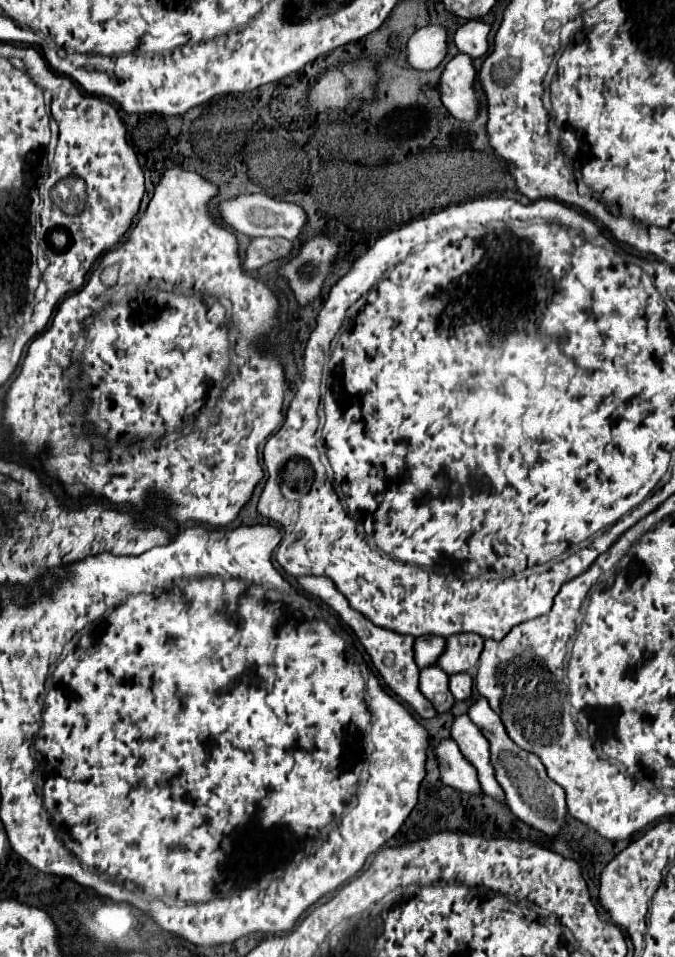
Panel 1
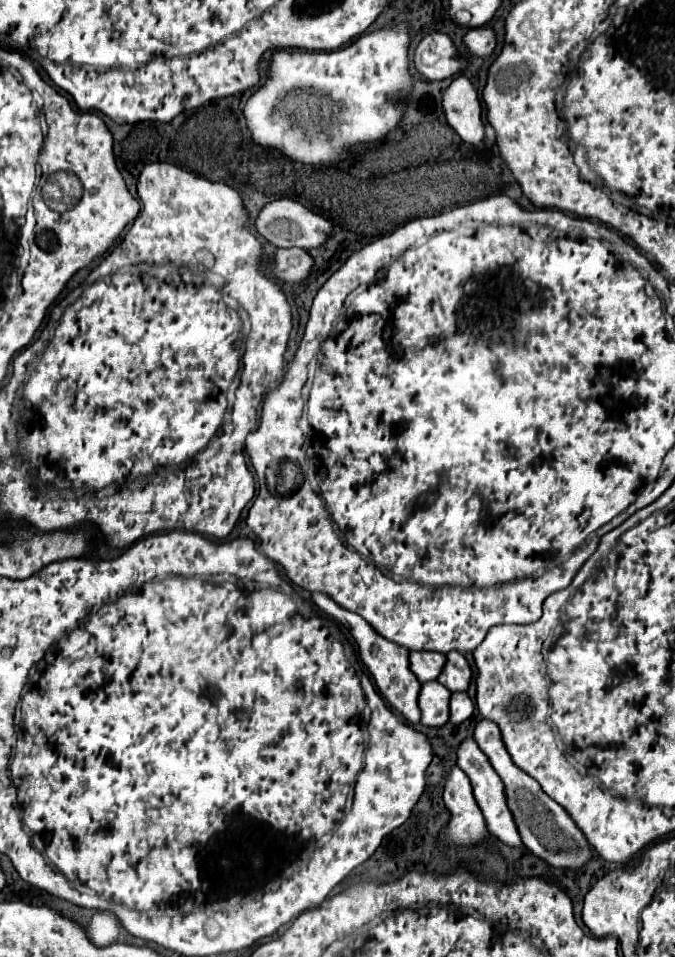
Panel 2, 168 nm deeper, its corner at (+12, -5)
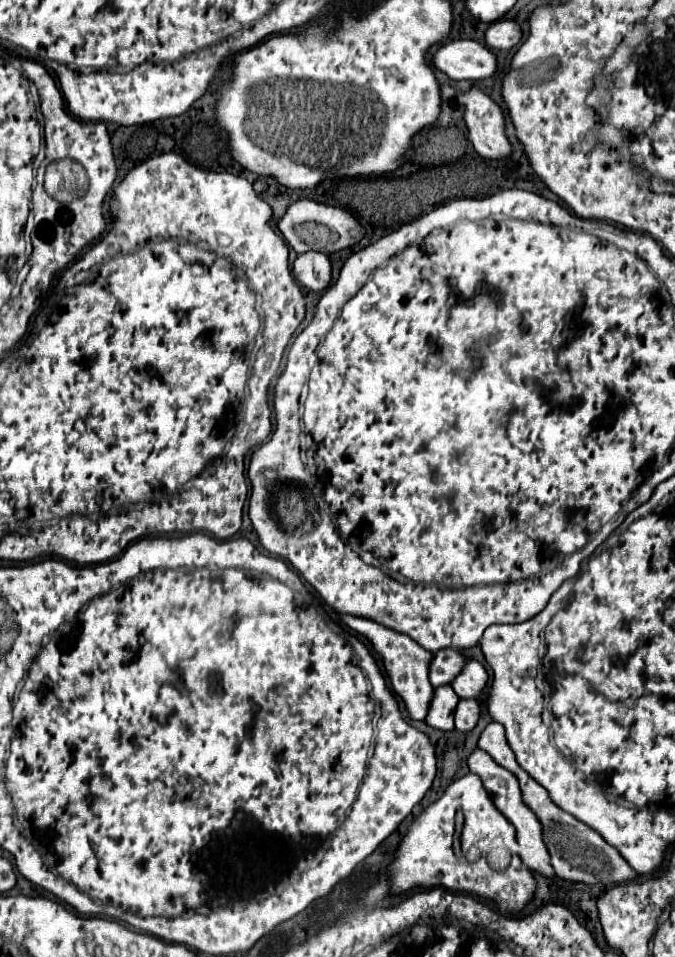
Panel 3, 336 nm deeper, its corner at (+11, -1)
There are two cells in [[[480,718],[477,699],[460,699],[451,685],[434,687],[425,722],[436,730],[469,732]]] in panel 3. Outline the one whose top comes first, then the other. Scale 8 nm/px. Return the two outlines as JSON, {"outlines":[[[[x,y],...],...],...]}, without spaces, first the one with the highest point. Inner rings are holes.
{"outlines":[[[[451,685],[434,687],[425,722],[436,730],[454,730],[454,712],[459,701]]],[[[460,699],[454,712],[454,726],[461,732],[469,732],[476,727],[480,718],[480,705],[477,699]]]]}

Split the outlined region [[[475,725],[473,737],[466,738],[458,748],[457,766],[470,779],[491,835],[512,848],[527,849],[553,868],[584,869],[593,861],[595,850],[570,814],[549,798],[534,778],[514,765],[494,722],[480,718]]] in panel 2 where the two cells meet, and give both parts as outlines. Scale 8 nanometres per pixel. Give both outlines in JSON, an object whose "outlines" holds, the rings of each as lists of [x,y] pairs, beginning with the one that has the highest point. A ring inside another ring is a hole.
{"outlines":[[[[480,718],[475,725],[473,740],[478,748],[486,754],[493,770],[504,783],[506,801],[514,816],[525,849],[553,868],[568,869],[569,871],[584,869],[593,861],[595,850],[570,814],[558,802],[549,798],[538,782],[534,781],[534,778],[514,765],[510,754],[503,745],[500,729],[494,722]]],[[[473,737],[466,738],[464,742],[461,742],[457,751],[457,766],[470,779],[476,802],[480,807],[482,815],[484,815],[488,831],[491,835],[498,838],[503,844],[507,844],[507,846],[525,849],[525,844],[522,842],[522,837],[520,837],[514,816],[506,801],[504,783],[497,772],[493,770],[486,754],[478,748]]]]}

